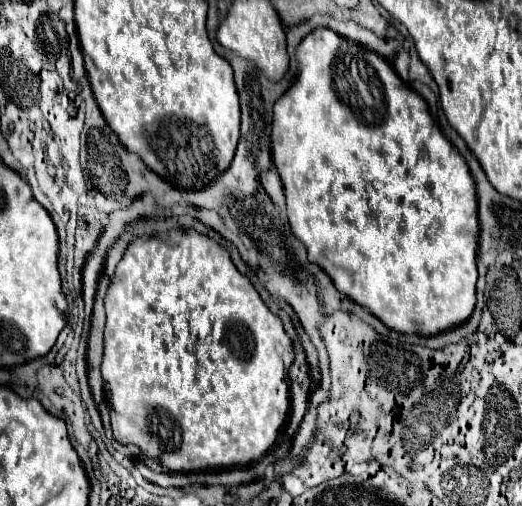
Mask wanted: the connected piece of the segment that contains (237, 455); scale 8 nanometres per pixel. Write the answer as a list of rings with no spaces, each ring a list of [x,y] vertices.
[[[179,227],[163,235],[151,233],[131,239],[109,283],[105,295],[105,311],[107,311],[107,323],[105,323],[105,355],[103,355],[101,375],[105,383],[105,397],[107,403],[111,405],[109,411],[111,411],[113,435],[121,445],[137,445],[147,457],[159,459],[165,469],[175,473],[205,471],[205,469],[231,467],[231,465],[251,465],[257,463],[267,453],[267,449],[275,443],[277,433],[289,413],[287,371],[293,363],[293,349],[281,325],[281,319],[267,309],[253,283],[237,271],[229,253],[219,243],[197,233],[195,229],[179,231]]]

